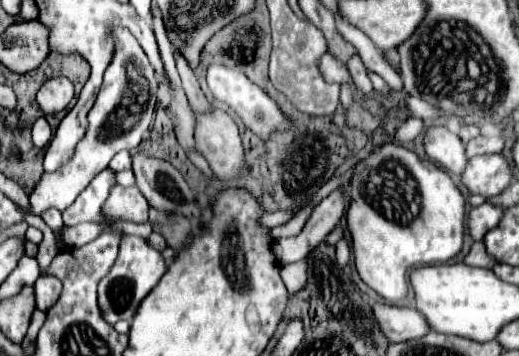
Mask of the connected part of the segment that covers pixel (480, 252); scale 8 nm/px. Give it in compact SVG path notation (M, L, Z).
M474 242L472 244L472 250L468 252L468 256L464 258L466 264L470 266L480 266L480 268L494 268L498 264L496 258L492 258L488 252L486 252L486 246L484 242Z

